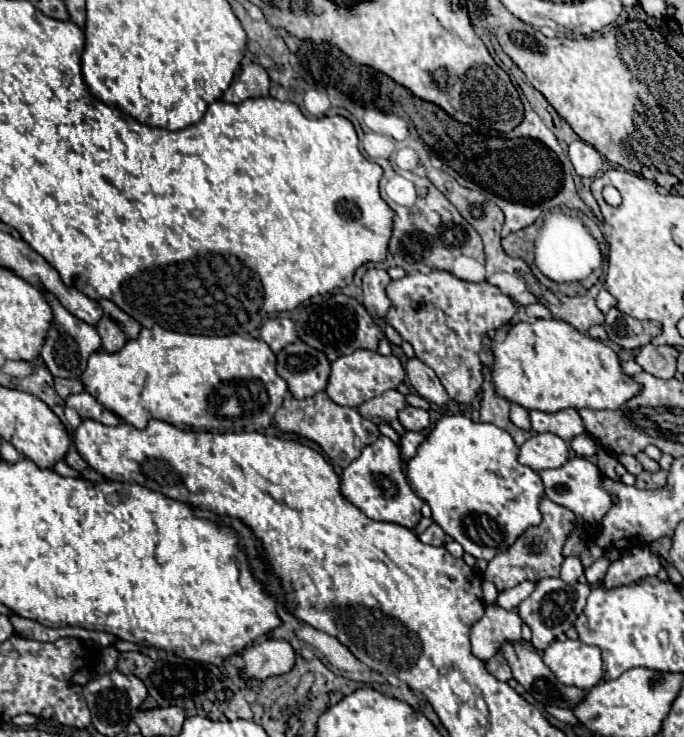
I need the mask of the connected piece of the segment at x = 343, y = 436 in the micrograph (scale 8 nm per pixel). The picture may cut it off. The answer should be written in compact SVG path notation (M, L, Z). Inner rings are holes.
M324 391L302 401L294 397L286 397L282 407L274 415L274 425L282 433L294 433L318 443L322 451L340 467L348 467L354 459L358 459L362 447L374 443L380 437L378 427L372 421L358 415L358 409L336 405Z

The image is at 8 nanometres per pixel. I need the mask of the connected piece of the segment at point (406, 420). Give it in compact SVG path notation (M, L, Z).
M406 405L404 409L400 409L398 419L404 425L404 429L408 429L408 431L426 431L430 427L428 411L412 407L412 405Z

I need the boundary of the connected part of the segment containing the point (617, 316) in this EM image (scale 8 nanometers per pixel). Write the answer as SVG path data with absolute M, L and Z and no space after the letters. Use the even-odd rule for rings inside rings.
M616 307L606 313L604 327L608 331L608 337L624 349L638 349L638 347L650 343L650 339L654 335L658 335L656 323L634 319L630 315L624 315Z

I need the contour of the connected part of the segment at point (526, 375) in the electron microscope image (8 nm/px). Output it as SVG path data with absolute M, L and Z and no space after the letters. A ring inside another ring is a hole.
M534 319L534 321L518 321L508 327L506 339L500 343L492 339L492 383L496 395L508 399L510 403L518 403L526 409L538 409L546 413L554 413L560 409L618 409L630 397L640 391L640 385L634 383L632 377L624 375L620 369L620 359L616 353L598 339L592 339L570 323L562 319Z

